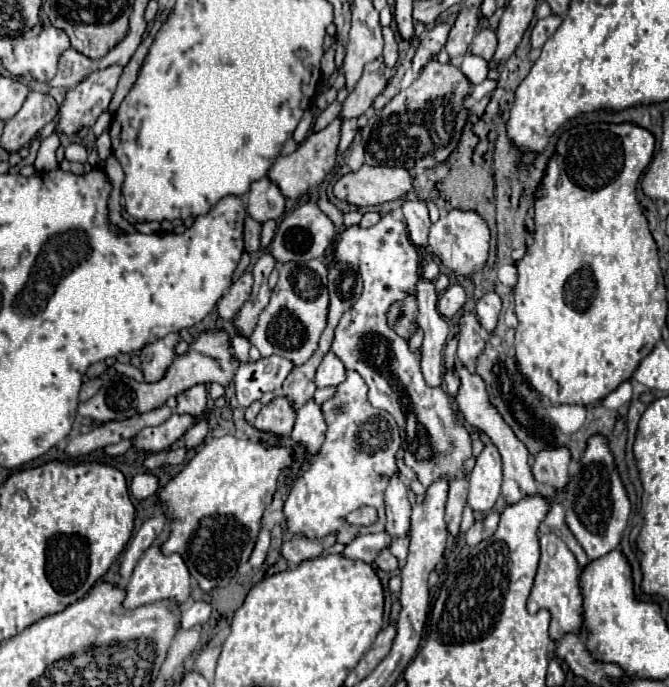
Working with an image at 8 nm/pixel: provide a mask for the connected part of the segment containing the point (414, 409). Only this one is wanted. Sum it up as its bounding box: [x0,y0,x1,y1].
[332,214,474,488]

